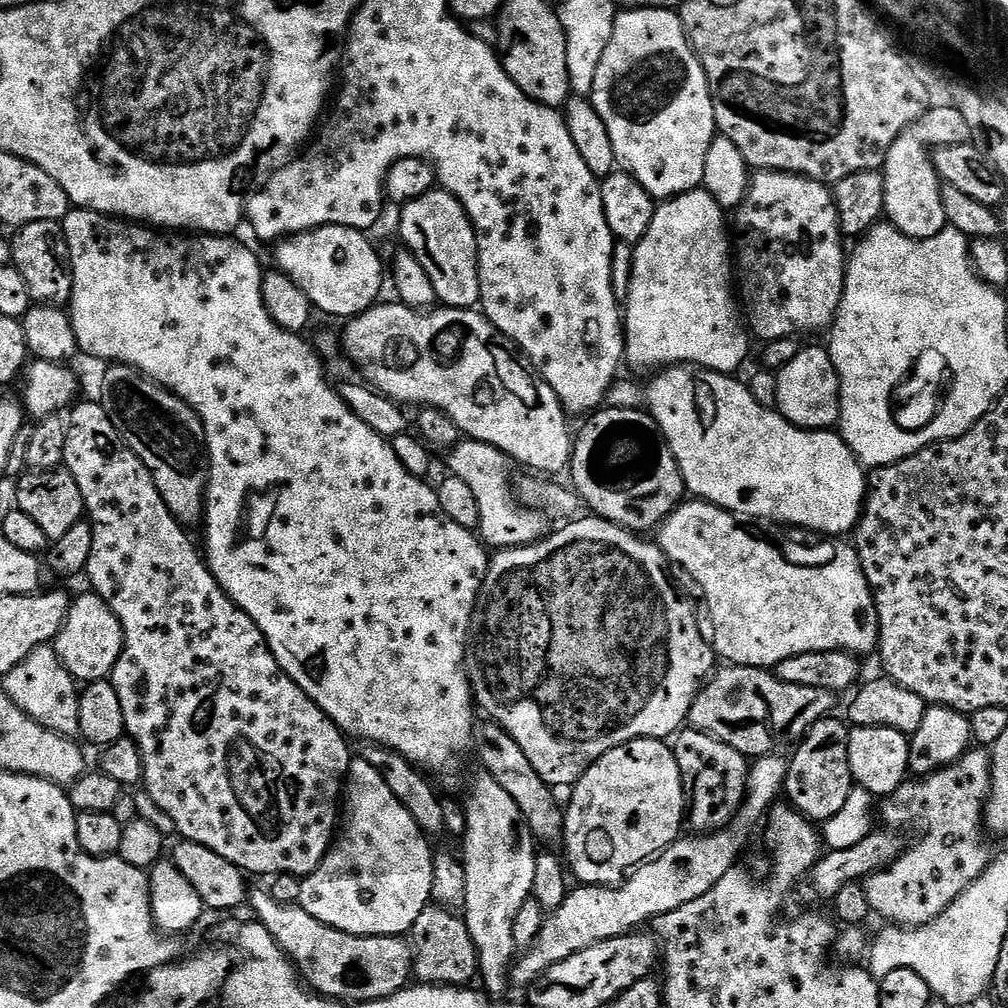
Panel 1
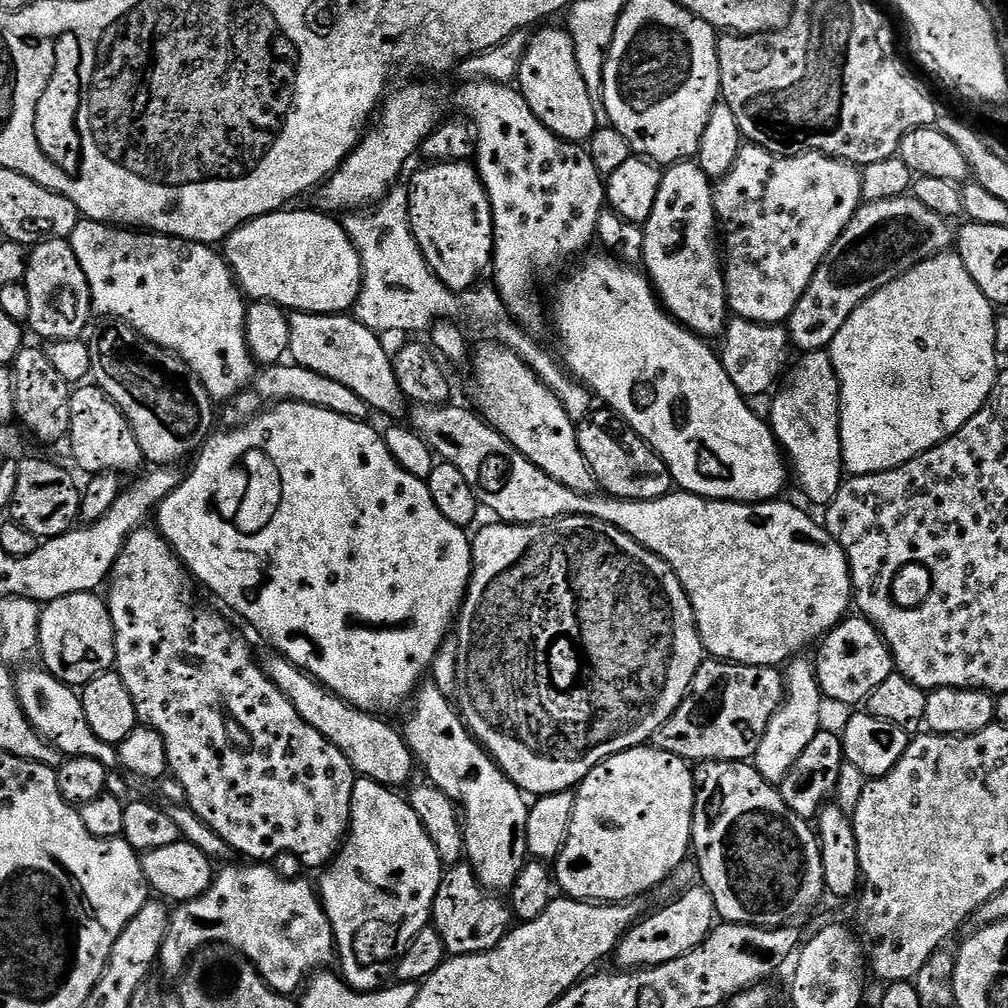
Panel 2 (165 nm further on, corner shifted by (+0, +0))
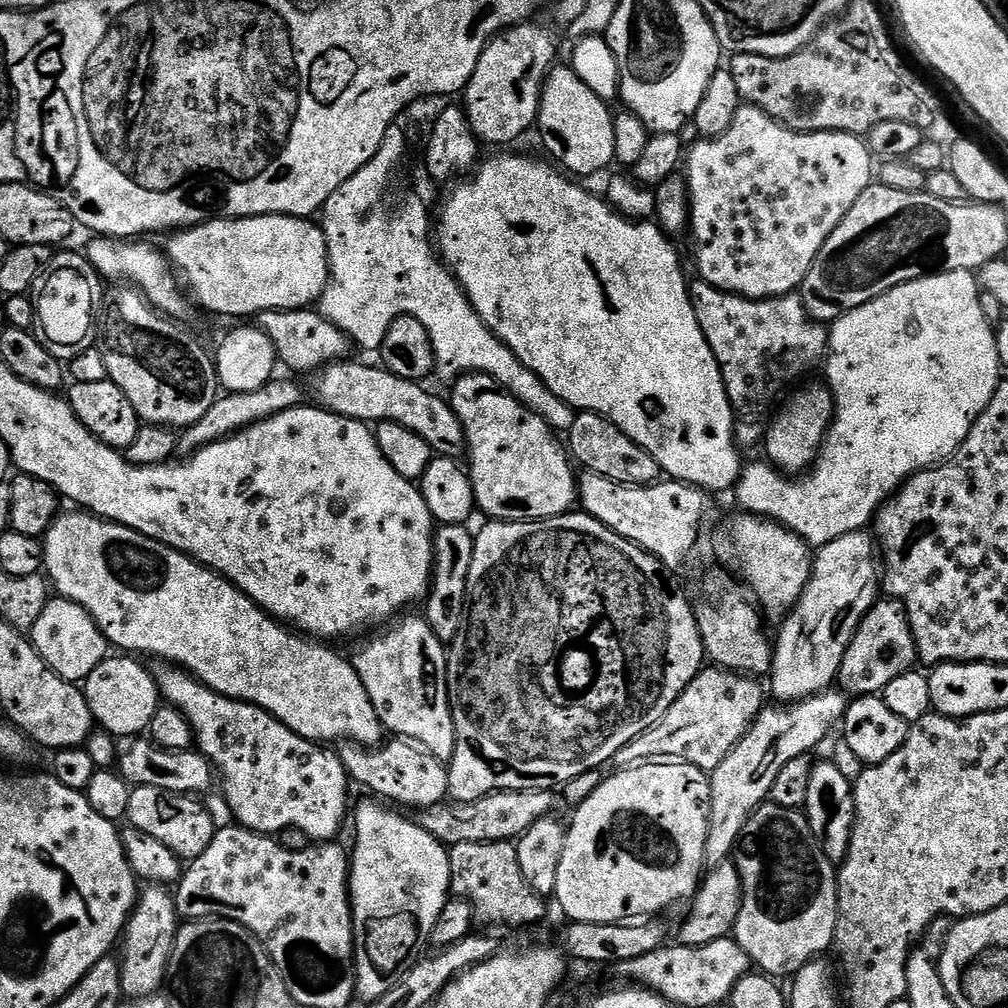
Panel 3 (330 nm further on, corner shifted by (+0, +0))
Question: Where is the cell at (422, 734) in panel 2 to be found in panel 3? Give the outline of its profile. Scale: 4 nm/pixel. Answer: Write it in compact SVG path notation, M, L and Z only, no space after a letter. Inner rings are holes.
M412 614L401 615L399 619L395 621L395 623L393 623L391 626L388 626L393 626L393 628L385 627L383 629L385 632L382 633L381 636L376 636L373 638L373 640L368 640L364 645L361 646L360 653L358 653L357 656L354 656L356 673L358 674L358 678L362 678L362 686L366 686L366 694L370 694L370 702L374 702L374 710L378 714L378 718L381 722L383 722L385 729L387 729L387 731L391 733L393 737L413 740L415 744L420 744L430 754L434 754L434 758L448 762L451 761L452 755L454 754L454 746L456 745L456 731L454 730L452 707L448 701L448 653L446 651L446 645L443 644L438 637L436 637L434 630L430 630L428 621L424 619L423 615L408 615Z

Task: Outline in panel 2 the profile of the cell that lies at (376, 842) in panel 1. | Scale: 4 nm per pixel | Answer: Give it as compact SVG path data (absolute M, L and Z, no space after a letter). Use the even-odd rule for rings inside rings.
M357 779L352 795L352 823L348 835L334 859L319 873L320 903L330 918L336 939L339 975L356 992L375 992L385 987L384 980L393 971L393 961L408 951L412 939L432 918L434 894L438 894L442 865L434 842L426 834L418 814L399 791L373 780Z

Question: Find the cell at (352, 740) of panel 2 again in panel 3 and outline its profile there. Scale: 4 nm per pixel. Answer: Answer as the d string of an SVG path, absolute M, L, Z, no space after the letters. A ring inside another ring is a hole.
M72 510L76 512L72 512L69 516L64 516L65 514L57 515L56 521L50 525L48 531L44 533L42 537L42 543L44 546L44 572L46 573L47 579L50 581L51 587L53 589L56 588L61 597L65 600L73 600L75 604L78 606L82 606L86 609L91 616L94 618L94 622L100 629L102 630L102 634L108 639L109 645L113 649L116 650L123 650L125 653L128 654L140 654L136 652L145 652L148 656L156 656L152 657L155 658L157 661L160 662L167 662L170 664L175 664L176 667L184 669L185 672L193 675L196 679L200 680L204 685L206 685L210 690L214 690L218 694L222 694L223 696L228 696L232 700L245 700L247 704L253 704L254 706L258 706L262 710L266 710L269 714L274 717L278 722L282 722L286 725L287 728L290 730L294 730L294 734L298 734L302 738L306 738L307 740L311 740L313 742L328 742L324 740L336 740L335 742L351 742L353 744L362 744L365 746L376 746L381 743L385 739L386 736L386 729L384 727L383 722L380 721L378 718L378 714L374 710L374 702L370 702L370 694L366 694L366 686L362 686L362 678L358 678L358 674L356 673L356 666L355 663L351 659L343 660L342 657L339 656L338 653L335 652L335 647L329 646L327 643L324 642L317 642L315 639L309 638L295 630L291 627L285 626L281 621L277 620L276 617L268 615L267 612L264 611L263 608L257 606L252 599L250 599L241 588L236 588L229 582L228 579L224 576L220 576L217 572L211 572L209 568L204 565L200 564L196 560L191 560L191 558L186 555L185 552L179 552L178 550L174 550L170 546L166 546L162 542L158 542L154 538L150 538L149 536L144 536L140 532L134 531L132 528L127 528L126 526L122 526L121 524L115 523L110 520L103 519L99 516L94 516L89 514L87 511L84 510Z

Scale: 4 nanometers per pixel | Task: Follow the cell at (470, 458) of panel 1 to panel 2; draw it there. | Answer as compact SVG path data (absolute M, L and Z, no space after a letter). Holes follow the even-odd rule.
M292 312L289 315L290 346L288 356L291 363L302 366L306 370L314 370L314 374L323 374L326 378L334 378L334 382L342 382L366 402L373 413L381 412L384 416L400 416L406 407L404 391L398 386L398 378L394 374L392 356L384 349L379 335L371 332L362 321L352 314L323 316L313 312Z

